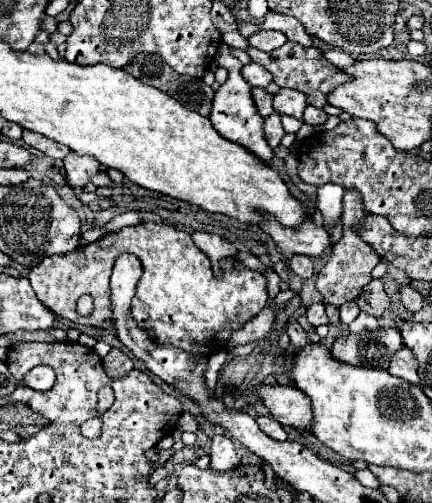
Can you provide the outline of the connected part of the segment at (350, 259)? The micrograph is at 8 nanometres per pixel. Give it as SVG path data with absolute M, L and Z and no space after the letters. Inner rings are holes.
M345 191L343 195L343 237L333 245L329 261L321 267L317 275L317 291L325 297L325 303L341 307L347 301L359 297L361 289L371 281L371 271L379 263L379 255L373 251L369 243L365 243L357 231L357 225L363 225L367 219L367 209L363 205L363 197L357 191Z

